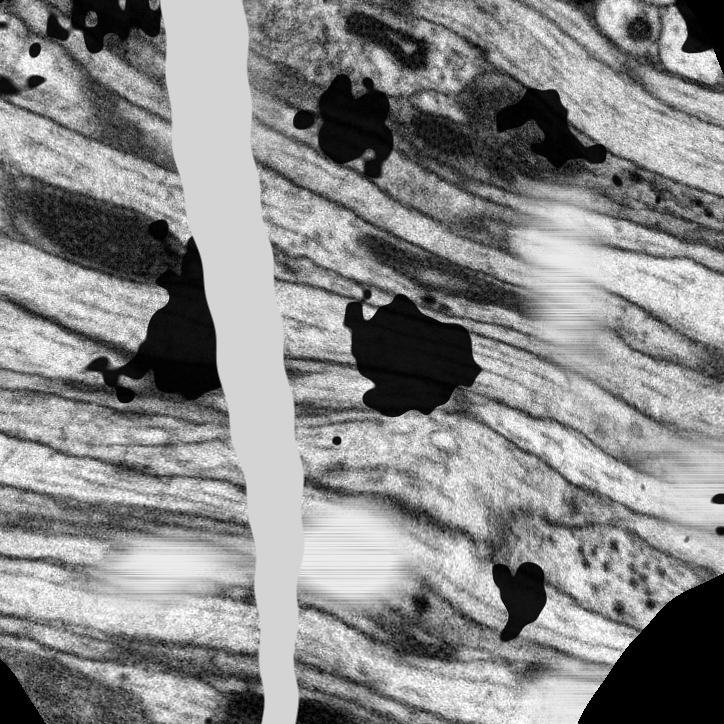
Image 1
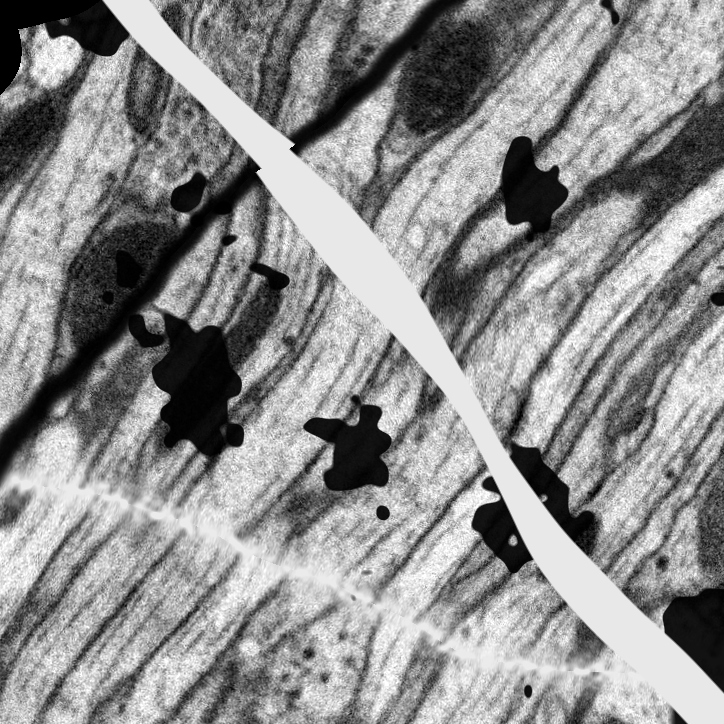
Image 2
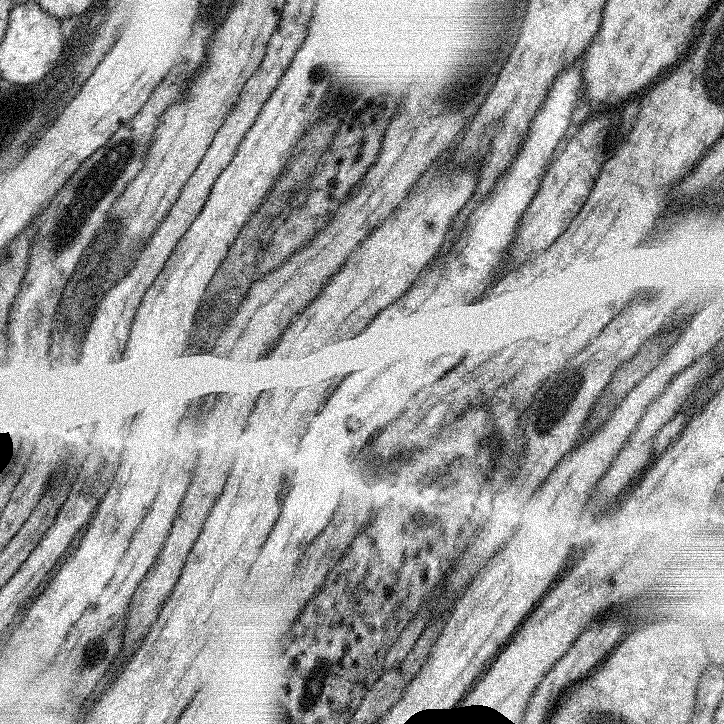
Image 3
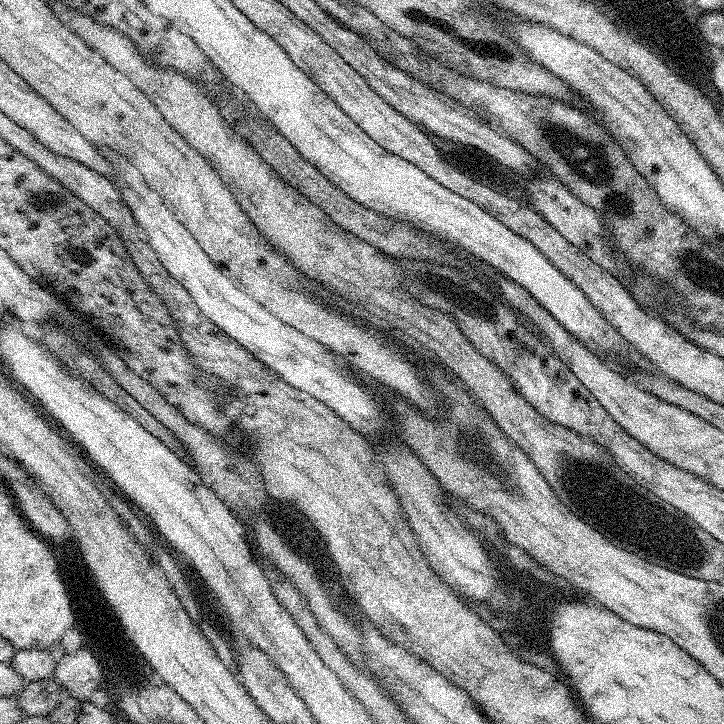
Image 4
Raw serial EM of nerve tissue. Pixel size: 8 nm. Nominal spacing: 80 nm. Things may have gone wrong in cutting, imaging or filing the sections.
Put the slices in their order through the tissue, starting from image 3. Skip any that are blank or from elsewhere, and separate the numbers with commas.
3, 4, 1, 2

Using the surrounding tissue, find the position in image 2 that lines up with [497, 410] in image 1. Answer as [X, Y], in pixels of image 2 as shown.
[307, 478]

